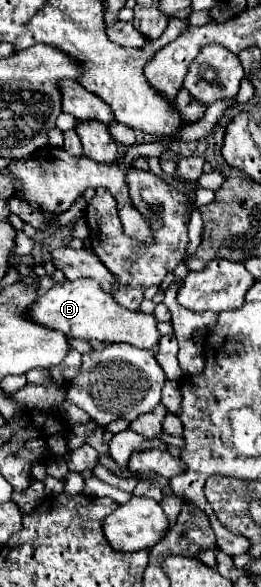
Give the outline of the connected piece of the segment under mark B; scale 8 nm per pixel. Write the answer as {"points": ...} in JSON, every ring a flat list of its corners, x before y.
{"points":[[79,278,79,280,65,280,61,284,55,284,47,294,39,296,31,310,29,316,53,330,61,330,67,336,73,338,83,338,83,340,99,340,99,342,127,342,135,348,145,348,153,350,159,340,161,332,157,330,157,318,153,314,145,314,141,310,127,310,121,304,113,300,111,294,103,292,97,282,89,278]]}

